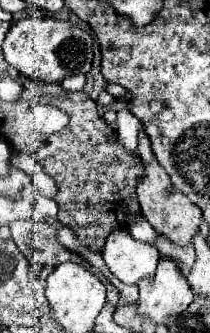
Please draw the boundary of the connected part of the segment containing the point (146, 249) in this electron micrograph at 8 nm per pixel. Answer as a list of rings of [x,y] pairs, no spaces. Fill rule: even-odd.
[[[114,230],[106,240],[102,258],[118,280],[136,286],[140,280],[154,276],[160,252],[152,244],[134,240],[126,230]]]

